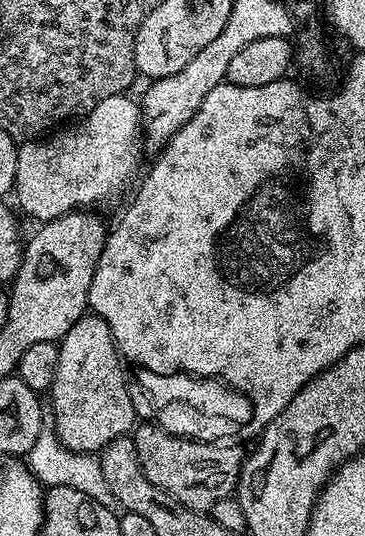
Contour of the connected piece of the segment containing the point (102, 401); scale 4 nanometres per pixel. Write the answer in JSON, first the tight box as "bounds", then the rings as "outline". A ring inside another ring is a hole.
{"bounds":[49,313,137,453],"outline":[[[94,313],[84,314],[58,345],[57,377],[49,392],[49,415],[55,418],[54,433],[61,445],[71,451],[98,453],[117,437],[128,434],[137,423],[119,349],[109,325]]]}

